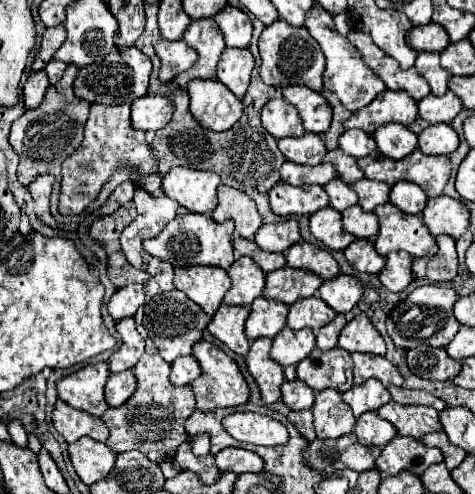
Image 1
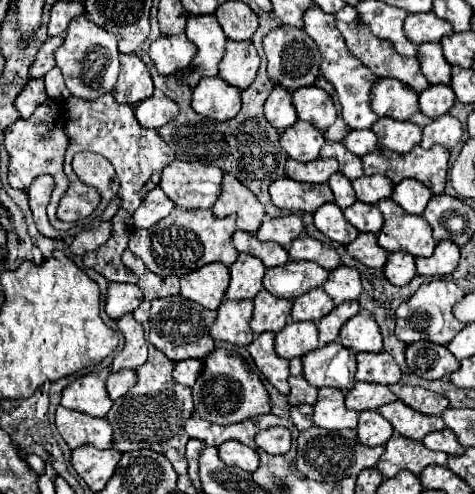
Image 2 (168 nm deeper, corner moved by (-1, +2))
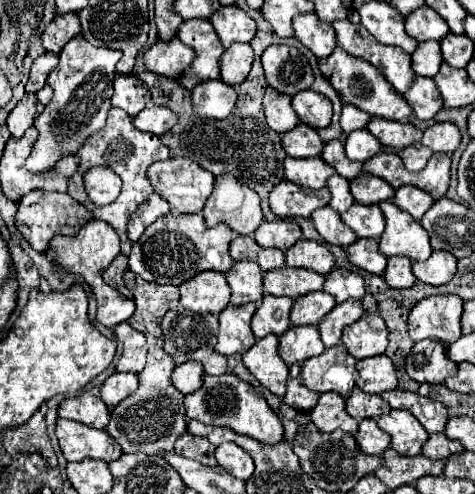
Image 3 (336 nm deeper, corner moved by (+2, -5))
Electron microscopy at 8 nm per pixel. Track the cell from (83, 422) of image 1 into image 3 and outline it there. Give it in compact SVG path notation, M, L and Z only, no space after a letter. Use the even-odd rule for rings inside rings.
M58 419L56 437L66 461L82 461L90 457L110 463L122 455L116 439L112 439L104 429L92 429L78 421Z

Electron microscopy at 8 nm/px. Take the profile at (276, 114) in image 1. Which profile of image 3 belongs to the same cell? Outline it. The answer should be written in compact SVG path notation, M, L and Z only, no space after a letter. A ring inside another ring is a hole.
M268 87L264 93L264 113L266 113L266 123L278 131L278 133L286 133L292 131L300 119L294 113L292 105L290 105L292 97L284 95L280 91L276 91L274 87Z

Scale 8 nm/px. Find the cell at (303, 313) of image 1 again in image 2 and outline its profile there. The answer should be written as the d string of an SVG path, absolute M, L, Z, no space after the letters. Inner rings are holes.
M315 288L309 290L307 294L295 298L293 302L293 310L291 310L291 318L295 322L319 322L323 316L327 316L333 310L333 300L329 298L329 294L323 288Z

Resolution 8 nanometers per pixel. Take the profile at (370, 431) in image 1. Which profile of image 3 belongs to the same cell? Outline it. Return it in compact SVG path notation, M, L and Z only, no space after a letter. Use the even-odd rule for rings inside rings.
M364 419L354 437L358 447L368 455L382 455L390 447L390 435L384 433L374 419Z

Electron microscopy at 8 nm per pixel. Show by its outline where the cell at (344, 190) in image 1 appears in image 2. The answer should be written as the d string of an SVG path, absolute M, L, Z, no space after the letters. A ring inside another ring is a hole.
M337 172L337 174L333 174L333 176L329 178L329 186L331 186L333 194L335 194L335 204L337 204L341 210L345 210L347 206L351 206L351 204L357 202L355 190L353 190L353 186L351 186L351 180L345 178L341 172Z

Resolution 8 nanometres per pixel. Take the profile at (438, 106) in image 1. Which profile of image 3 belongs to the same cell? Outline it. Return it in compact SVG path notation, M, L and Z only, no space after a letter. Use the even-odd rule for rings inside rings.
M416 77L416 81L404 93L404 99L418 119L432 119L442 109L440 91L434 79L428 77Z

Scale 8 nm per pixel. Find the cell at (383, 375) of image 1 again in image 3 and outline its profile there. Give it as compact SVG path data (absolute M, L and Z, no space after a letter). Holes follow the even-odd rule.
M386 355L380 357L368 357L356 363L358 367L358 381L356 385L372 395L382 395L384 391L398 387L398 377L392 361Z

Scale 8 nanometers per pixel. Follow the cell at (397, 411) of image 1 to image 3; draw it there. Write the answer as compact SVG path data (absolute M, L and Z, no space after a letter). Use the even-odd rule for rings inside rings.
M392 409L388 415L378 417L376 423L392 437L392 447L400 455L414 457L428 441L428 433L424 431L424 427L420 427L420 423L416 423L416 419L412 419L412 413L408 411Z

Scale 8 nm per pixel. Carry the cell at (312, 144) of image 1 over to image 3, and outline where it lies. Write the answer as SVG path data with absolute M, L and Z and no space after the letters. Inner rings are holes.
M300 123L298 127L282 135L282 147L290 157L314 157L320 155L324 143L316 129Z

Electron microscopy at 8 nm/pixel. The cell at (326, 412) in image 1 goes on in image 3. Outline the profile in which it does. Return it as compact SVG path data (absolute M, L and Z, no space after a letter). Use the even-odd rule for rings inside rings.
M322 393L318 399L318 405L310 411L310 417L312 417L312 423L324 433L342 429L354 435L358 431L358 421L346 413L344 397L336 393Z

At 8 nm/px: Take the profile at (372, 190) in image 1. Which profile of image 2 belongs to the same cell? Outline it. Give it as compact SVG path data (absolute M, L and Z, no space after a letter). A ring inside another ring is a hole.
M381 174L375 176L361 176L353 182L353 188L357 192L357 200L367 204L377 204L379 200L385 200L393 192L393 182L383 178Z

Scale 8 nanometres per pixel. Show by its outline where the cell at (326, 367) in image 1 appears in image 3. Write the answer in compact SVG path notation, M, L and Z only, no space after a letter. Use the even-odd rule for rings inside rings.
M342 343L326 349L322 355L312 357L302 365L302 379L306 387L316 393L334 391L348 397L356 385L356 375L356 359Z

